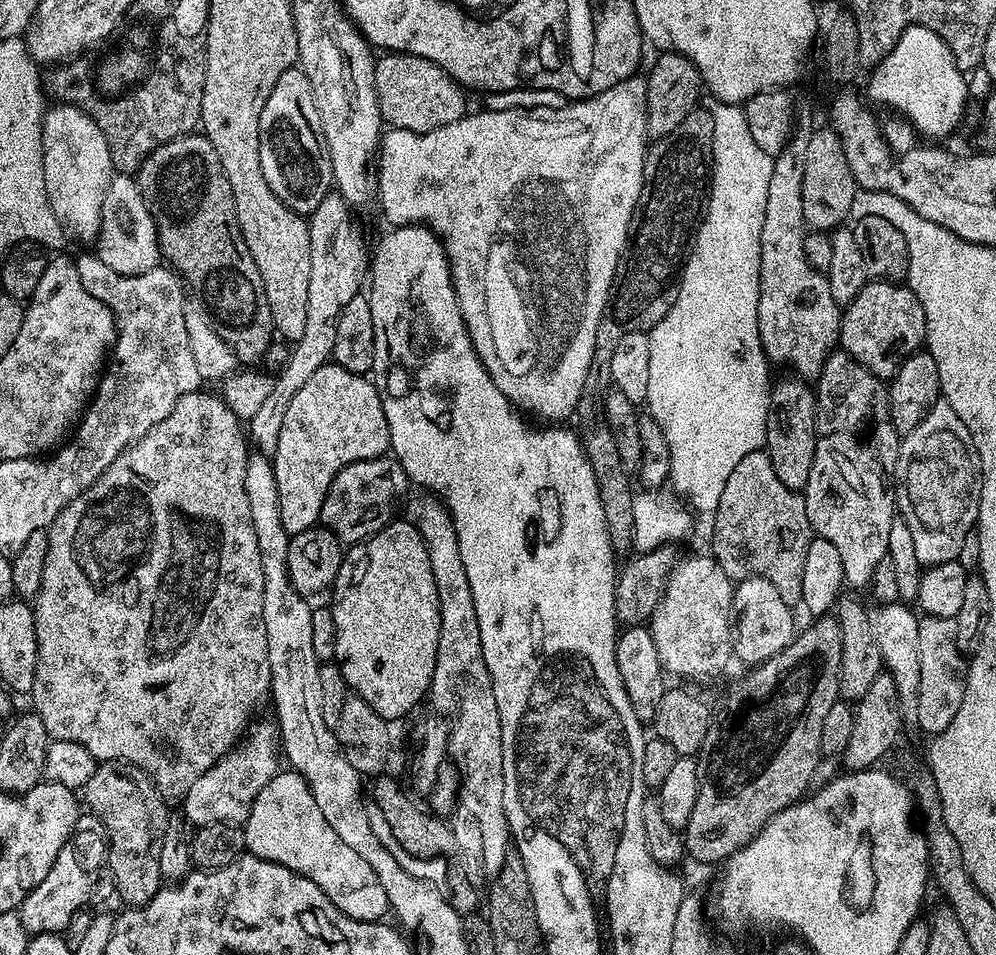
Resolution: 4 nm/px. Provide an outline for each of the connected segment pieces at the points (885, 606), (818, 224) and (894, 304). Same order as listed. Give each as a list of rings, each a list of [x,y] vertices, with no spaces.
[[[880,602],[871,609],[872,629],[874,642],[878,642],[878,650],[884,659],[884,668],[894,678],[894,687],[898,690],[900,714],[905,729],[918,729],[918,682],[922,682],[922,665],[918,662],[918,622],[920,616],[915,611],[911,612],[909,605],[904,602]]]
[[[828,126],[817,127],[806,146],[802,182],[802,210],[805,225],[818,232],[828,232],[841,227],[847,221],[844,219],[853,215],[857,191],[858,185],[854,174],[850,174],[850,166],[846,162],[846,150],[842,150],[839,134]]]
[[[869,279],[858,290],[858,298],[843,309],[839,347],[866,366],[870,374],[888,382],[905,358],[925,347],[925,334],[926,314],[922,314],[922,302],[918,302],[907,283]]]

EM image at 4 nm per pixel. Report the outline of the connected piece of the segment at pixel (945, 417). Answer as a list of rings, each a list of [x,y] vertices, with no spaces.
[[[936,400],[926,418],[914,430],[903,433],[894,477],[894,504],[910,526],[921,566],[958,560],[966,532],[975,528],[980,509],[980,460],[950,402]]]

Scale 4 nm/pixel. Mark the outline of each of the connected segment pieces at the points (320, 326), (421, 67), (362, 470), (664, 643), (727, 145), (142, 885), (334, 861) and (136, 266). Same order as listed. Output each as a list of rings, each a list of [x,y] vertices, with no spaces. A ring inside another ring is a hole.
[[[338,194],[322,198],[322,202],[310,213],[310,287],[306,298],[306,327],[302,338],[291,345],[288,360],[273,379],[266,402],[252,419],[247,421],[246,432],[260,454],[275,453],[278,434],[282,431],[282,418],[286,418],[286,406],[290,398],[306,386],[314,370],[332,360],[334,330],[338,326],[338,314],[350,298],[361,295],[360,283],[365,283],[370,272],[370,252],[364,249],[360,228],[352,221],[353,209]],[[280,376],[280,377],[279,377]],[[256,443],[256,444],[255,444]]]
[[[384,54],[381,57],[376,60],[374,86],[381,121],[388,128],[429,132],[450,126],[450,122],[458,122],[466,115],[465,89],[434,62],[407,54]]]
[[[385,454],[377,460],[354,462],[334,478],[326,494],[326,502],[322,502],[320,524],[345,545],[361,543],[392,523],[397,515],[396,507],[407,494],[408,488],[410,489],[408,475],[391,455]]]
[[[711,555],[688,556],[677,559],[668,575],[662,598],[652,612],[650,627],[654,646],[658,646],[658,658],[665,673],[676,676],[712,676],[720,672],[733,659],[732,637],[734,635],[734,613],[732,594],[734,581],[718,566]]]
[[[712,100],[707,105],[710,118],[714,118],[714,138],[712,139],[712,183],[708,194],[708,207],[704,219],[696,231],[695,241],[690,249],[684,270],[680,273],[680,283],[674,293],[674,299],[668,304],[662,322],[658,322],[648,333],[650,342],[650,386],[648,400],[650,413],[654,421],[658,422],[662,434],[665,435],[666,445],[669,447],[669,466],[671,468],[670,484],[677,496],[686,502],[689,509],[697,512],[715,513],[718,502],[722,498],[722,489],[726,486],[726,478],[730,478],[730,470],[746,458],[746,454],[759,452],[765,447],[764,435],[768,421],[768,393],[770,379],[768,371],[770,365],[768,357],[762,350],[762,342],[758,334],[758,294],[760,293],[760,239],[762,238],[762,218],[766,218],[766,190],[770,186],[770,174],[774,157],[766,154],[754,143],[750,134],[750,126],[746,126],[746,114],[738,104],[724,104],[720,100]]]
[[[105,760],[97,763],[94,776],[86,782],[86,786],[82,789],[82,800],[87,811],[97,816],[104,823],[104,829],[108,831],[106,868],[113,874],[116,883],[115,895],[119,899],[124,899],[123,903],[128,906],[139,906],[150,902],[154,894],[162,887],[159,858],[161,857],[163,834],[166,833],[167,818],[170,813],[164,795],[157,790],[151,778],[138,766],[126,764],[123,760]]]
[[[277,771],[276,776],[258,790],[258,798],[242,827],[244,846],[251,855],[286,866],[291,872],[314,882],[342,914],[355,920],[380,922],[385,919],[384,912],[389,911],[389,906],[382,882],[378,882],[370,865],[338,838],[330,822],[322,818],[314,794],[310,794],[306,782],[297,772]]]
[[[113,175],[102,206],[100,235],[96,237],[94,247],[95,255],[99,256],[102,262],[106,262],[110,270],[118,274],[127,276],[146,274],[161,263],[160,243],[152,209],[142,198],[140,188],[131,175]]]

